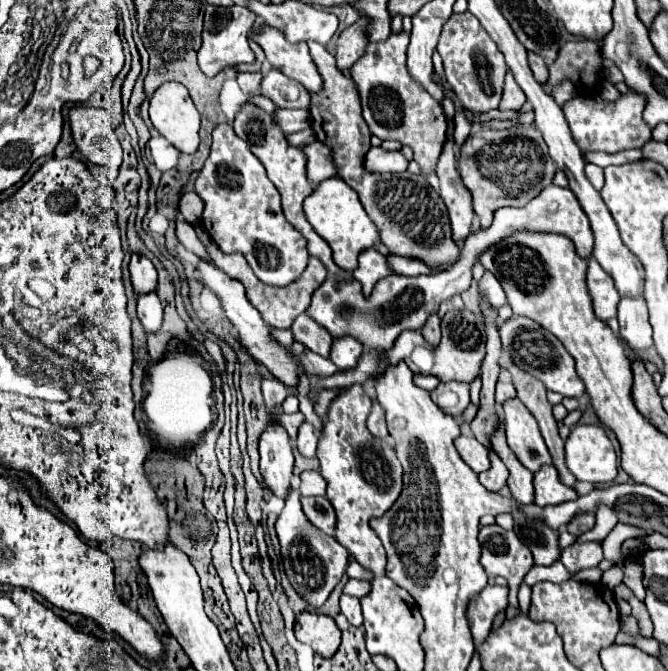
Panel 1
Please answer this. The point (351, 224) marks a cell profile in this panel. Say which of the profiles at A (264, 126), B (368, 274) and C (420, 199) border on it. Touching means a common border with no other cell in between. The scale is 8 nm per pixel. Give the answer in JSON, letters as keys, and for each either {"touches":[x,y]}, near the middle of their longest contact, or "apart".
{"A":{"touches":[321,236]},"B":{"touches":[358,256]},"C":{"touches":[362,205]}}

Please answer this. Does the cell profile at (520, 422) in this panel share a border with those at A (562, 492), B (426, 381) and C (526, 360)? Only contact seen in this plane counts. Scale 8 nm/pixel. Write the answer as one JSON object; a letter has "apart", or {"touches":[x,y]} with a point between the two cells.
{"A":{"touches":[542,466]},"B":"apart","C":"apart"}

